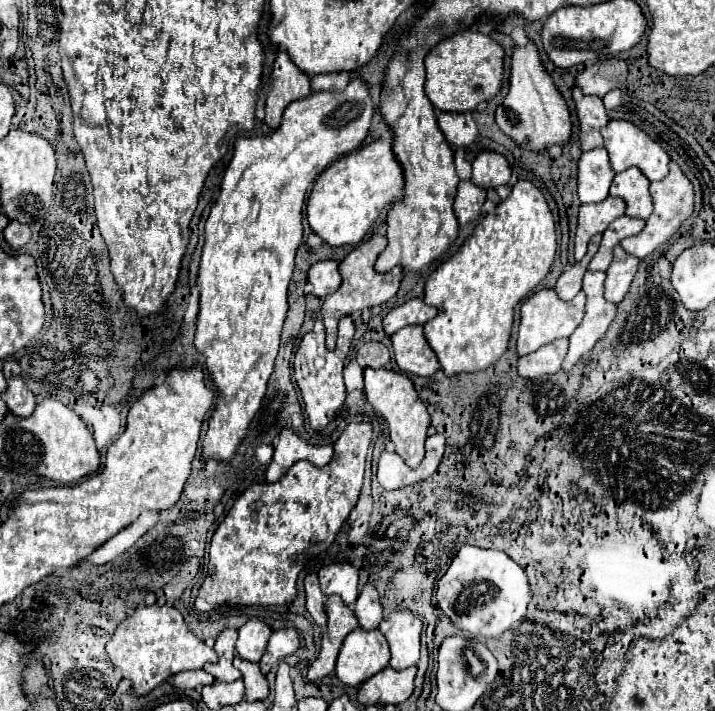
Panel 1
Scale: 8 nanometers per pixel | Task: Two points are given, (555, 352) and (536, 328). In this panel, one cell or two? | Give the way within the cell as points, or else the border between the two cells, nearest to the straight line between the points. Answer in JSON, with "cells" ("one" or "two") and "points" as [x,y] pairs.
{"cells":"two","points":[[518,357],[524,357],[529,353],[535,352],[537,351],[537,349],[540,349],[543,345],[555,341],[555,339],[568,338]]}

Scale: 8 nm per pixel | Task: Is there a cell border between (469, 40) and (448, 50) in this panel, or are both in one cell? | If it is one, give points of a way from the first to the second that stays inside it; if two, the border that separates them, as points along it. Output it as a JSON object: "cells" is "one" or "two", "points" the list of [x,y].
{"cells":"one","points":[[456,42]]}

